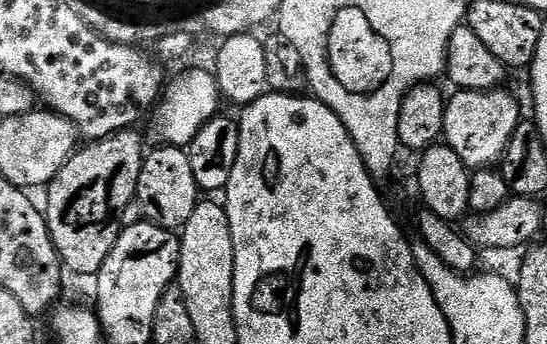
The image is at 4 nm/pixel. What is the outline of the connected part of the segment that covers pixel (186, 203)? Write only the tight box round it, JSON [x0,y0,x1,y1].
[137,145,201,231]

